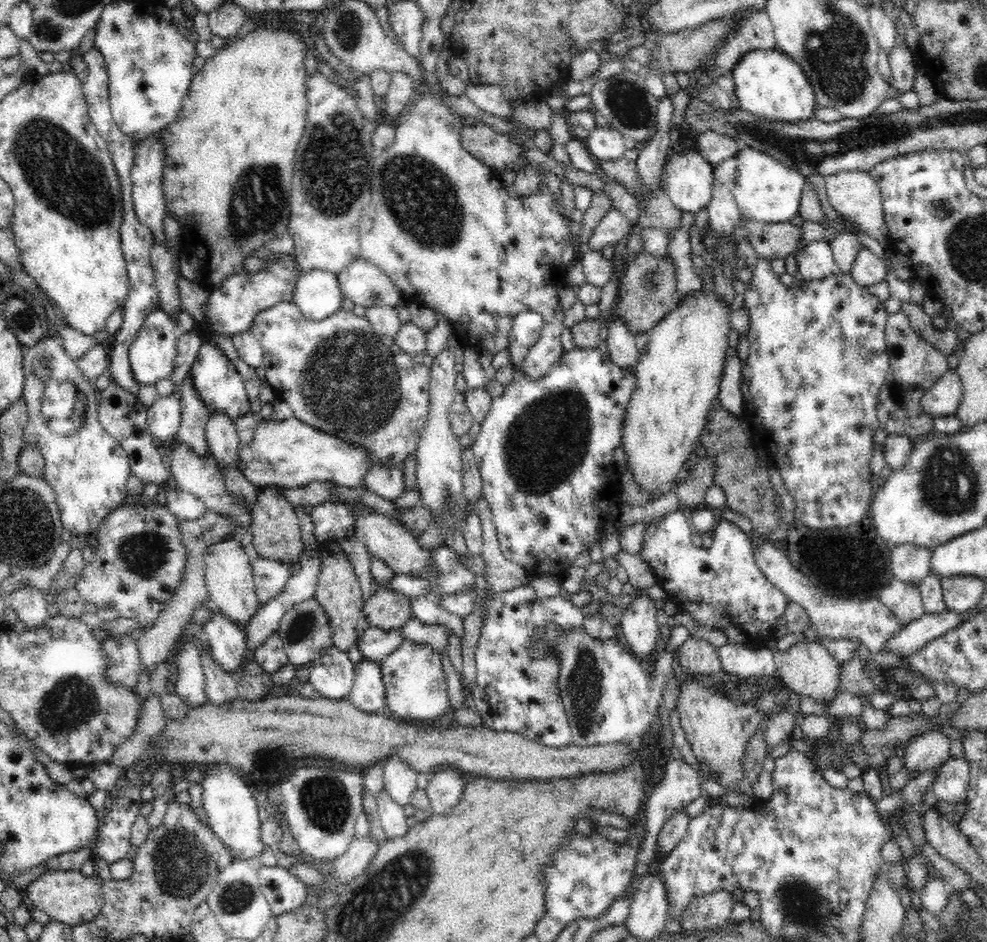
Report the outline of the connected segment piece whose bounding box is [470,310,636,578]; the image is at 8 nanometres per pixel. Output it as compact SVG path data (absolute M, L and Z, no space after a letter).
M527 310L517 314L512 323L510 334L508 334L508 349L513 366L513 381L504 387L502 396L492 399L490 412L488 412L488 415L481 424L482 428L477 440L471 444L470 448L479 460L479 472L483 481L482 494L484 494L484 499L490 503L492 521L494 521L494 527L503 555L508 560L522 566L530 576L545 574L560 578L565 570L568 570L568 567L572 566L577 556L580 556L584 551L589 552L590 546L599 542L599 532L607 526L607 524L604 524L604 520L606 520L604 512L608 510L608 508L604 508L604 500L606 500L604 494L606 494L606 488L608 488L606 466L612 466L612 462L615 462L613 458L614 451L622 445L622 430L625 426L627 407L636 386L635 367L624 368L616 365L608 351L602 352L599 348L585 349L575 347L573 350L565 351L562 358L550 368L545 377L532 379L521 371L521 362L530 350L530 347L535 346L542 336L545 324L544 319L542 315Z

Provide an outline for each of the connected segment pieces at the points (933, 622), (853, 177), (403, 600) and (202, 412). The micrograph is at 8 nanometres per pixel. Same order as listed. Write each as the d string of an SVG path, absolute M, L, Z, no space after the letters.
M944 609L939 613L924 613L920 618L904 625L900 632L884 642L884 648L901 659L920 650L934 638L962 623L962 613Z
M846 171L825 176L825 188L831 206L848 220L850 225L856 225L860 230L879 241L882 246L889 248L888 225L883 213L881 190L878 188L878 182L869 172Z
M380 586L363 602L360 614L366 617L370 627L385 631L402 628L411 618L412 598Z
M191 371L185 374L185 379L181 384L181 424L174 442L181 446L188 446L201 458L208 455L208 442L206 441L206 422L210 417L210 412L199 398L198 391L194 389Z

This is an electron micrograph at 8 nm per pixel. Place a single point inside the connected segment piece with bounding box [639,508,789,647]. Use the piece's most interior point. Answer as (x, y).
(721, 586)

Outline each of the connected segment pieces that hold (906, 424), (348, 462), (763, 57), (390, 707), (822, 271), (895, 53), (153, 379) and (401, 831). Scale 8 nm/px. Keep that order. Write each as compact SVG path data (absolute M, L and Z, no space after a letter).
M902 310L890 314L887 318L885 341L889 365L877 407L879 428L888 435L906 437L926 435L933 431L935 418L922 411L921 400L926 391L929 391L949 369L946 356L914 331L910 326L908 315Z
M270 417L264 419L256 425L252 442L240 446L238 457L238 471L257 488L267 485L298 488L317 481L332 482L338 487L362 489L366 474L376 466L370 461L372 455L364 447L346 443L295 417L284 422L274 422Z
M779 49L752 50L740 57L730 73L735 89L736 106L752 116L770 121L796 122L813 118L817 105L813 86L804 70Z
M405 640L379 664L385 685L385 712L390 716L414 723L454 712L448 701L440 652L433 646Z
M816 240L805 244L798 250L795 259L798 278L806 282L819 281L840 272L828 241Z
M896 33L897 41L894 50L889 54L890 67L892 68L890 85L896 88L898 94L903 95L914 86L917 66L914 53L906 45L900 43L900 34Z
M156 308L146 316L128 352L130 367L138 386L155 385L162 378L171 376L178 335L176 323L162 309Z
M386 789L376 796L376 804L386 838L389 840L403 837L409 831L404 807L394 802Z

